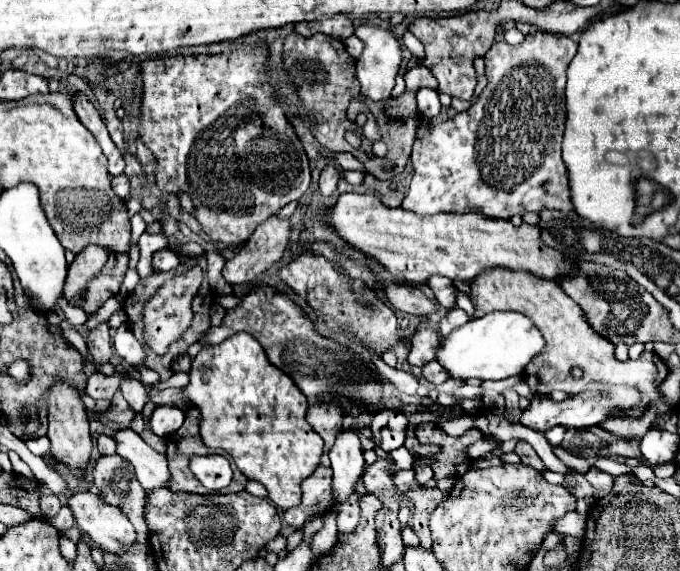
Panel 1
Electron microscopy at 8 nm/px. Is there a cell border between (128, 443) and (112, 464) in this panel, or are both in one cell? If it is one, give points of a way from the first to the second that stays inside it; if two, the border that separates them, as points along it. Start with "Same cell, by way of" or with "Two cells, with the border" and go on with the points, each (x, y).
Two cells, with the border (117, 454), (133, 465), (136, 478), (146, 492)

